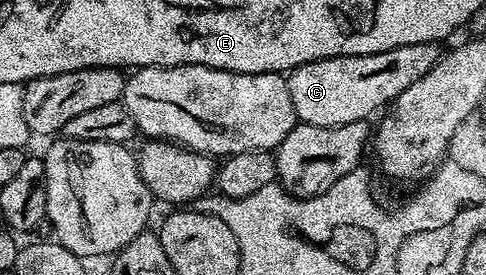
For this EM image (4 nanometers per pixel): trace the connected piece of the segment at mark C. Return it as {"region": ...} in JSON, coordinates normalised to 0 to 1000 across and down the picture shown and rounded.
{"region":[[[901,160],[815,167],[815,182],[790,182],[790,196],[685,204],[621,233],[593,276],[601,385],[615,440],[642,458],[700,458],[753,436],[767,407],[784,411],[809,378],[848,298],[864,298],[905,215],[901,182]]]}

